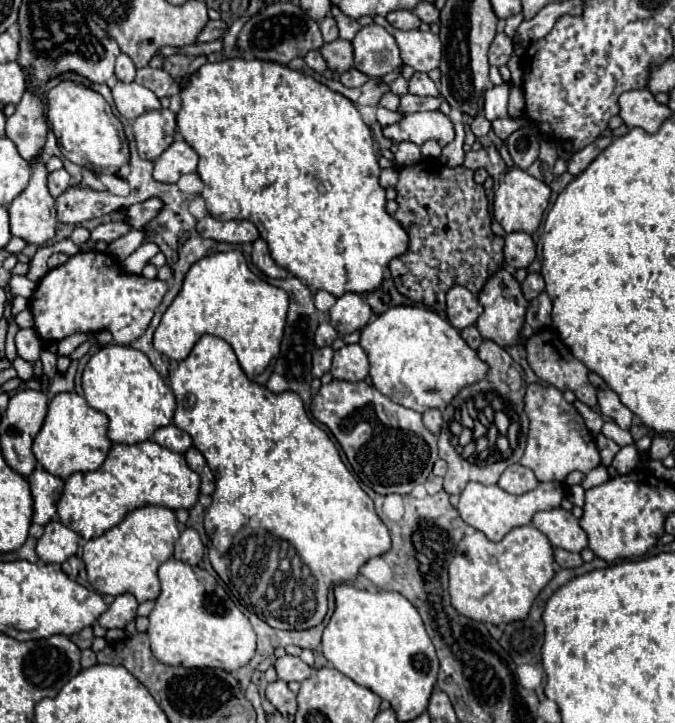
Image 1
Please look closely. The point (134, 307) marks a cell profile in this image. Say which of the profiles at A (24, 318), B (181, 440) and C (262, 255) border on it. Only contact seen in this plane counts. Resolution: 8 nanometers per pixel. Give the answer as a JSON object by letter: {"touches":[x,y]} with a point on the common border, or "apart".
{"A":{"touches":[33,316]},"B":{"touches":[119,344]},"C":"apart"}

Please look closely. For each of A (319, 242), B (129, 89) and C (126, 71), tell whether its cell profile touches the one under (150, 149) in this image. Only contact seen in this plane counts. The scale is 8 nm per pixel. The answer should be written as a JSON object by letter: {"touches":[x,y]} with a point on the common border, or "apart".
{"A":{"touches":[175,123]},"B":{"touches":[145,112]},"C":"apart"}

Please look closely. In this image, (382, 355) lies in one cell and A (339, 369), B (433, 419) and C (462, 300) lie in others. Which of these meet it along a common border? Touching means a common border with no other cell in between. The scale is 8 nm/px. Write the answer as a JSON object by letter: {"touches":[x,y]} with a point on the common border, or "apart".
{"A":{"touches":[366,356]},"B":{"touches":[432,407]},"C":{"touches":[450,323]}}

